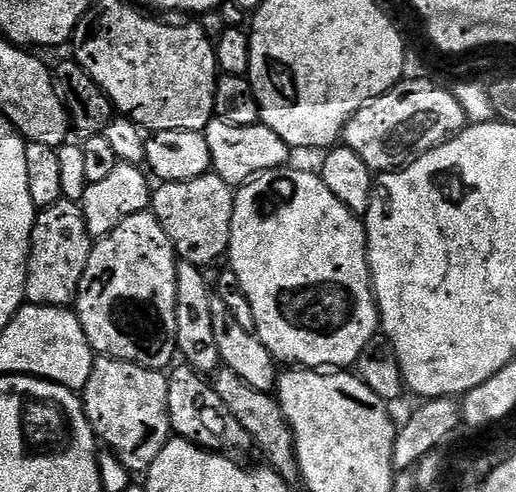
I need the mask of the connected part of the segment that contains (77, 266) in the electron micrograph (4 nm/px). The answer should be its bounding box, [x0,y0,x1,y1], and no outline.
[26,198,92,308]

